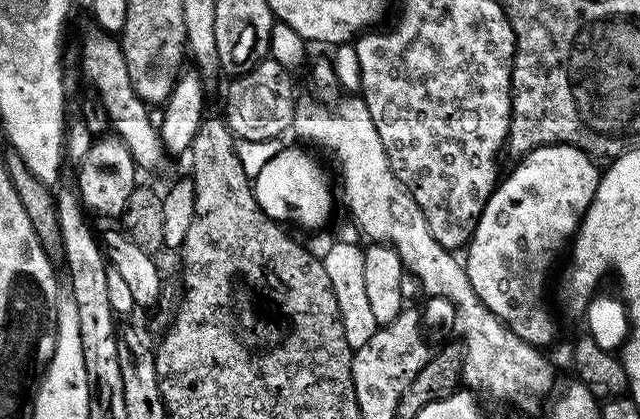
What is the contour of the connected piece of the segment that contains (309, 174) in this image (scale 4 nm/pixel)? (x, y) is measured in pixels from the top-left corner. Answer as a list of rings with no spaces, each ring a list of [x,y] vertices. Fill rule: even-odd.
[[[285,148],[264,164],[252,180],[254,198],[259,208],[279,224],[295,222],[314,230],[330,218],[330,186],[322,170],[306,155],[302,148]]]

